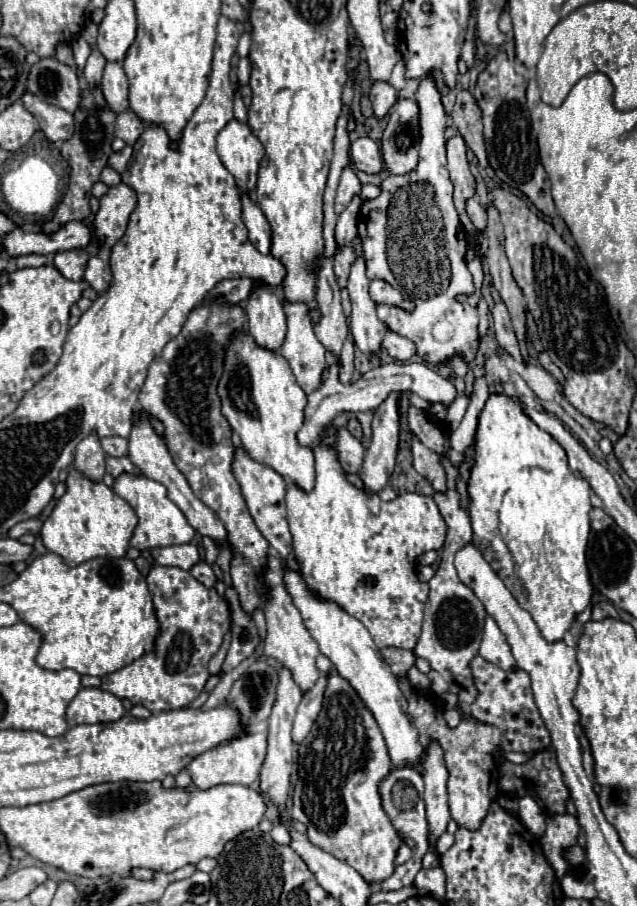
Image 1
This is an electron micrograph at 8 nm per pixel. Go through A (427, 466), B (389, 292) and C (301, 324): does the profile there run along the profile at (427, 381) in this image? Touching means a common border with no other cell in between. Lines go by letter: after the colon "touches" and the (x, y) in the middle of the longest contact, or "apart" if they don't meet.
A: apart
B: apart
C: touches (314, 389)

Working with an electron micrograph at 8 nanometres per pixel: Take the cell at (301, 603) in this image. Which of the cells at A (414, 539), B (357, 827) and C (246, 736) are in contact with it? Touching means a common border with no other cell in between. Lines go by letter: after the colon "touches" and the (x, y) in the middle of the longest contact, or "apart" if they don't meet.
A: touches (341, 607)
B: touches (368, 710)
C: apart

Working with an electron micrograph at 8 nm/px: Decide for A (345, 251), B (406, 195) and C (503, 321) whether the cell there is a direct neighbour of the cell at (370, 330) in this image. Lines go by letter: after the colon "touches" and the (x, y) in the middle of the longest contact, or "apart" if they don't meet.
A: touches (352, 264)
B: touches (363, 258)
C: apart

